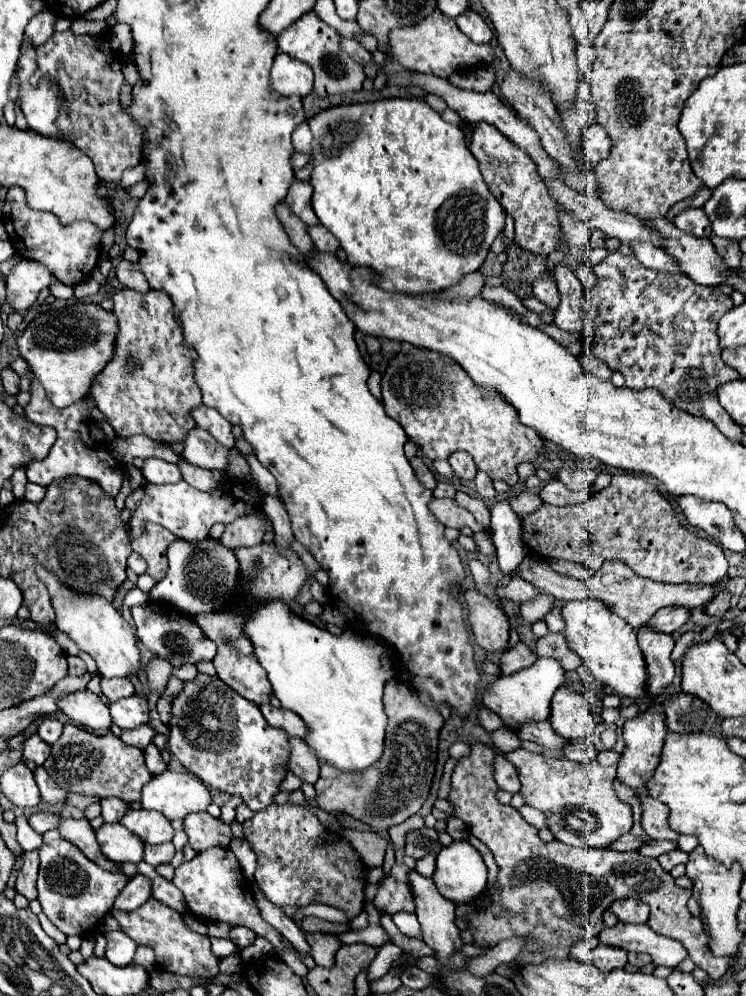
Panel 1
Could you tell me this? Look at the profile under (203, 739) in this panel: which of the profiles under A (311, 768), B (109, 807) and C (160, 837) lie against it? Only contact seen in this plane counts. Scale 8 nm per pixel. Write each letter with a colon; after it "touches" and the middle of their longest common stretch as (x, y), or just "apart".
A: touches (288, 753)
B: apart
C: apart

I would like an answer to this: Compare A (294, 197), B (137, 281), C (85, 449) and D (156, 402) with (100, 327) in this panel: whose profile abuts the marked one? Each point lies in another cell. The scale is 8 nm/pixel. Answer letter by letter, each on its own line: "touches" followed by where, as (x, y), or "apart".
A: apart
B: apart
C: touches (51, 402)
D: touches (115, 337)

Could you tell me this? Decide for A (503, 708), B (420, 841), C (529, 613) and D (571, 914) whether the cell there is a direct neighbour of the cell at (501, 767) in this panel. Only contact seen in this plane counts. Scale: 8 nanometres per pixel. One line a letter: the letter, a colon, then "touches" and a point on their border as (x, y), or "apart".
A: apart
B: apart
C: apart
D: touches (493, 774)

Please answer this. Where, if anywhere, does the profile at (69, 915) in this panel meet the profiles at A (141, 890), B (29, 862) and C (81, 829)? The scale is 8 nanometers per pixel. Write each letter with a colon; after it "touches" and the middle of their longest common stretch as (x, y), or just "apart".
A: touches (119, 893)
B: touches (37, 874)
C: touches (83, 853)

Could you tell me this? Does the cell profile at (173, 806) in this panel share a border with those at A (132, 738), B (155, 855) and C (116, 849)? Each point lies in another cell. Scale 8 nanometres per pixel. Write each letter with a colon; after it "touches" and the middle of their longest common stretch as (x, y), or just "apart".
A: apart
B: apart
C: apart

